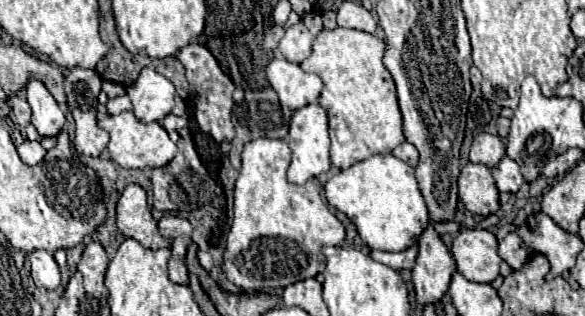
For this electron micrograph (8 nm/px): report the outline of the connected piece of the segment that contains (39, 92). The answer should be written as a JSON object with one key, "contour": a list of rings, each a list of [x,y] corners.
{"contour":[[[30,80],[26,86],[28,104],[32,106],[32,124],[42,136],[58,136],[64,128],[64,112],[46,90],[46,86],[38,80]]]}

